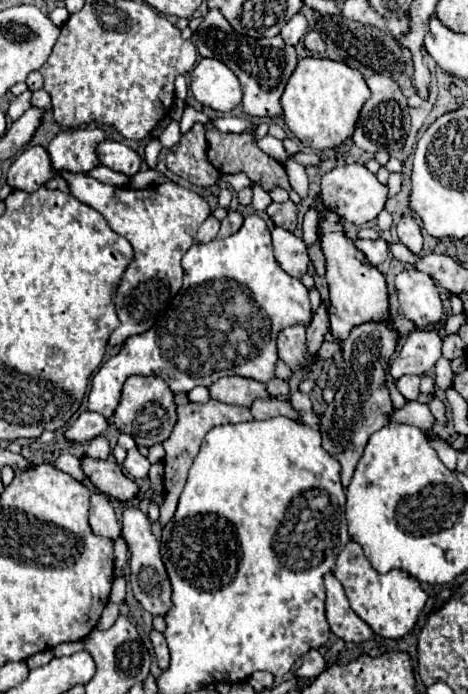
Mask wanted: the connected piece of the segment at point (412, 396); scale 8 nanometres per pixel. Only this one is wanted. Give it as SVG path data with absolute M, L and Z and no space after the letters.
M406 374L396 382L396 386L406 400L416 400L416 396L420 394L420 376Z

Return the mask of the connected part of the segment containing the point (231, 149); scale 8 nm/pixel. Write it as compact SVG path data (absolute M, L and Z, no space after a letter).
M214 120L206 122L204 128L206 128L206 140L208 140L208 160L218 172L222 172L222 174L238 174L238 172L242 172L252 180L252 184L262 186L266 192L270 192L274 186L290 190L288 176L286 176L286 170L284 170L282 162L278 162L276 158L264 154L256 146L256 142L254 142L254 138L250 134L224 134L224 132L216 130Z

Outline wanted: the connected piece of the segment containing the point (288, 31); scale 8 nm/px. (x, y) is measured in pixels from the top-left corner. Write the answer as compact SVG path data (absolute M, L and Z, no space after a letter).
M296 14L288 24L284 24L280 36L288 46L296 46L302 40L302 36L306 34L306 26L308 26L306 18L302 14Z

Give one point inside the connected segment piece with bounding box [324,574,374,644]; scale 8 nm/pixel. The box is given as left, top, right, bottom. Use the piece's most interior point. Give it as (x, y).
(343, 621)

